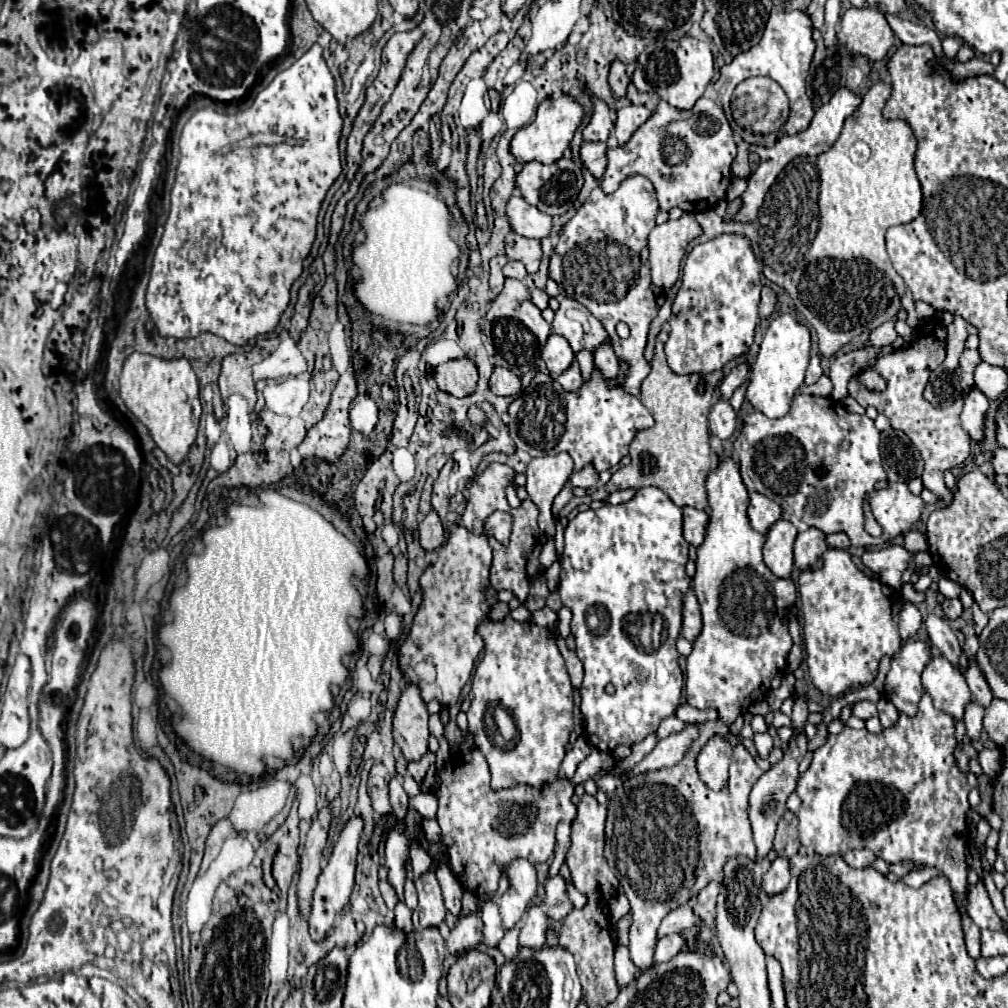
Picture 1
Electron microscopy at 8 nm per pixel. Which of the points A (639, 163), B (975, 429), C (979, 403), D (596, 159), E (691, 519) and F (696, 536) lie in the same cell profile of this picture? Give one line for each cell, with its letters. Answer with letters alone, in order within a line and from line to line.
A
B C
D
E F

